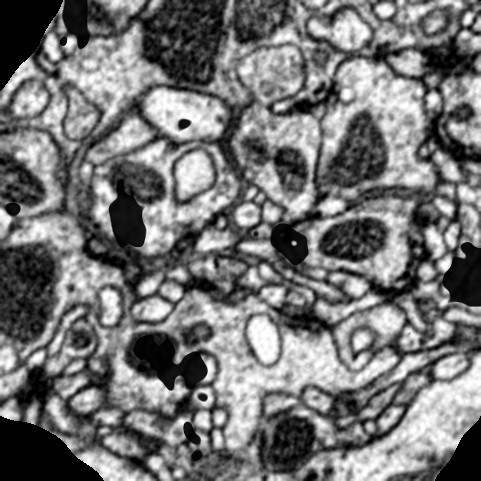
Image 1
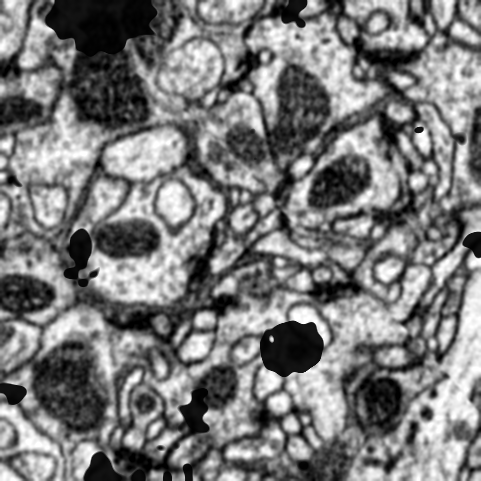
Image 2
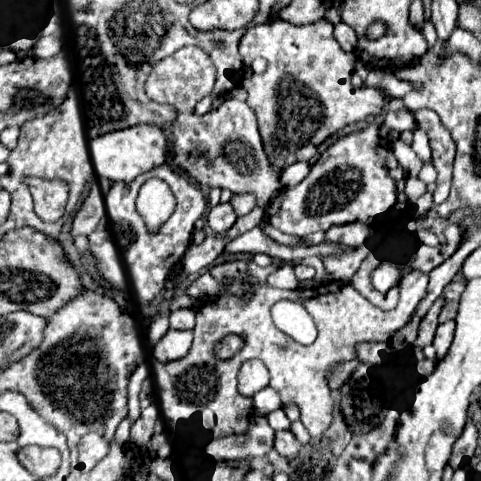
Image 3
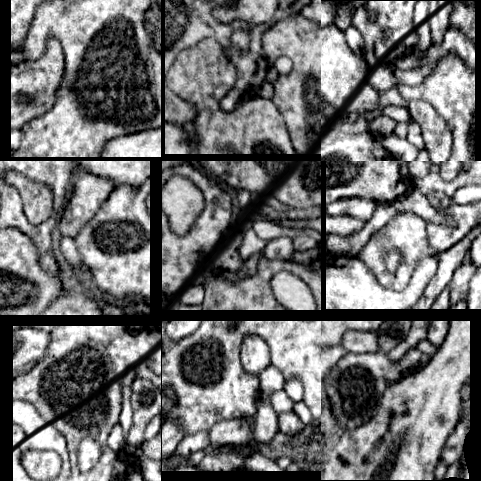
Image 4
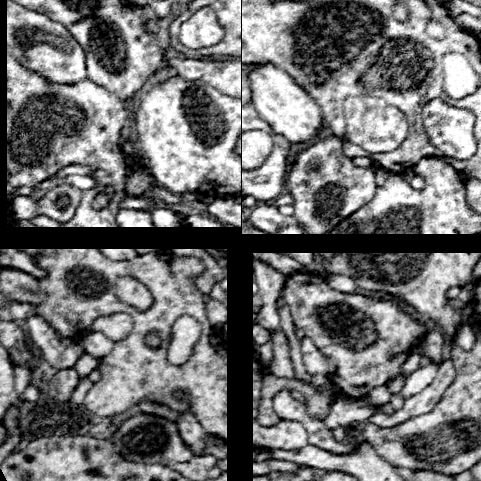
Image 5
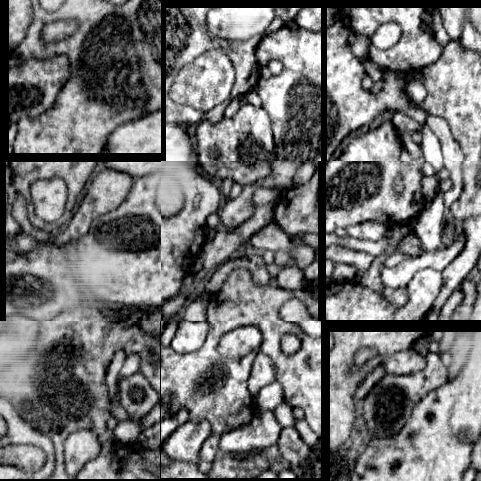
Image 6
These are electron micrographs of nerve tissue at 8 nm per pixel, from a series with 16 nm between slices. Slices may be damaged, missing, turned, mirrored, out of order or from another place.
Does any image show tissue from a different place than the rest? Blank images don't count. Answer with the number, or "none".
none

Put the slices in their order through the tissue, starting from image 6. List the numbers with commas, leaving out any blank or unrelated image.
6, 5, 2, 3, 1, 4

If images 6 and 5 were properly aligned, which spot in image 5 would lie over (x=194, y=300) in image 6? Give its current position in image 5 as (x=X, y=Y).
(x=175, y=212)

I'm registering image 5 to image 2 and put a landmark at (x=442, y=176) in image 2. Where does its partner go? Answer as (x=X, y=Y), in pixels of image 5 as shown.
(x=395, y=414)

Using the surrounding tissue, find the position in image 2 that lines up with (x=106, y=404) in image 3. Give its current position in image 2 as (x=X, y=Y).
(x=99, y=412)

